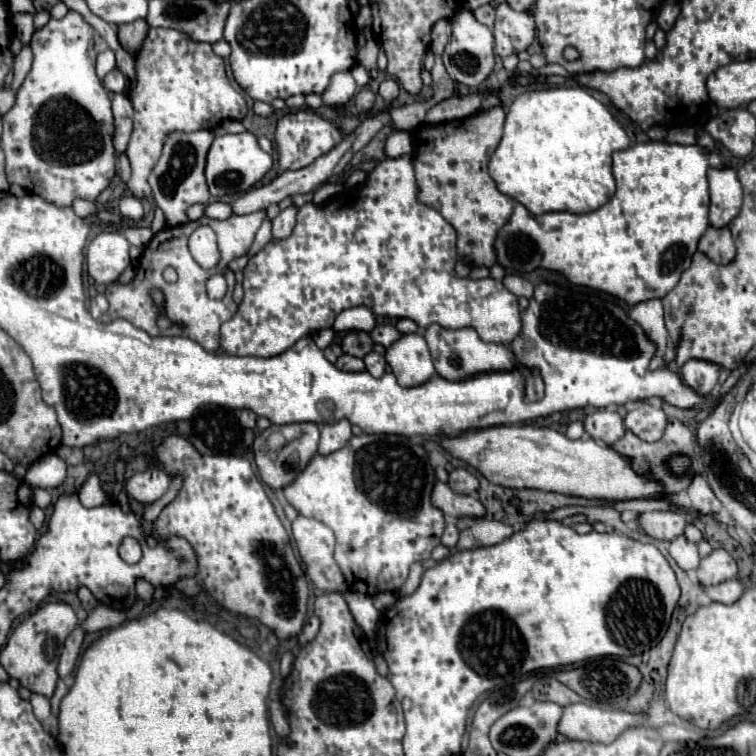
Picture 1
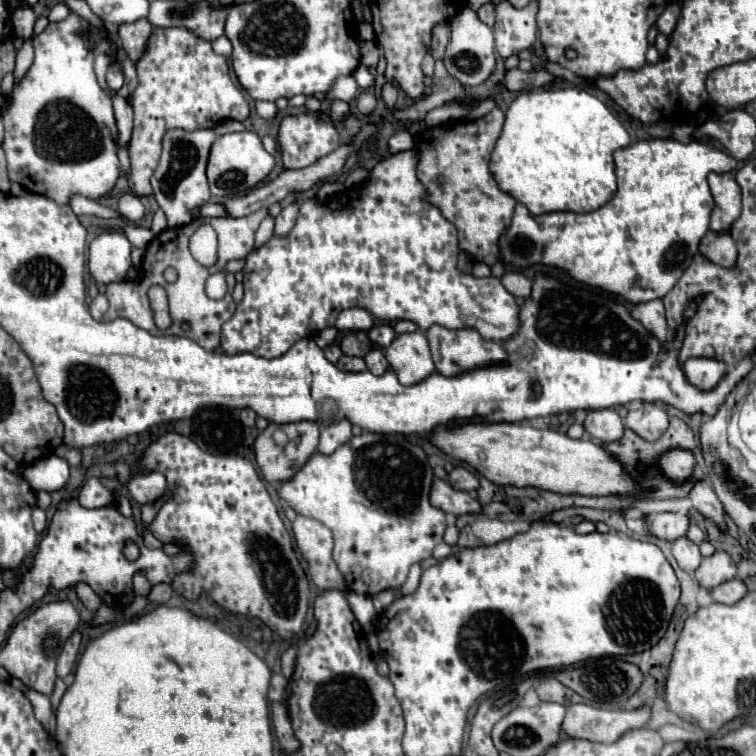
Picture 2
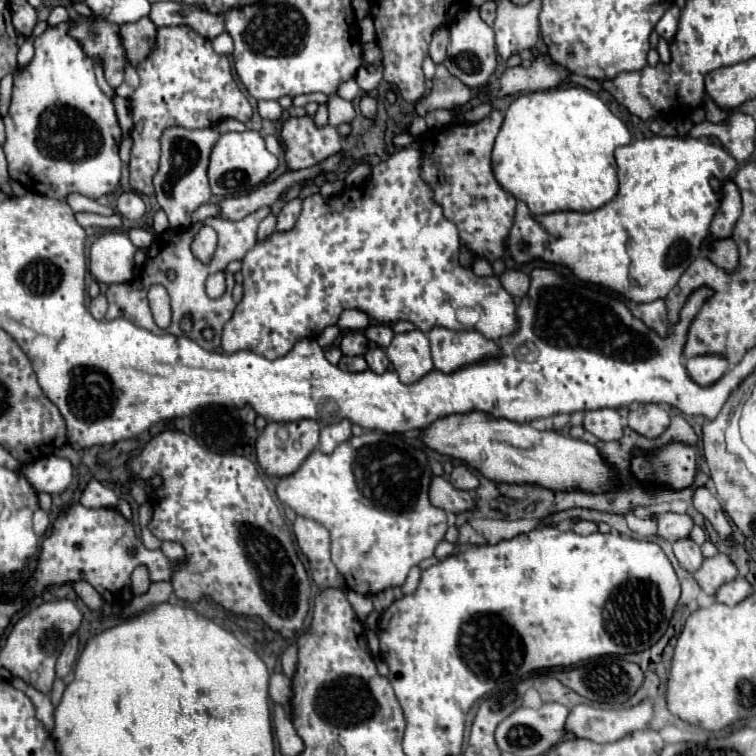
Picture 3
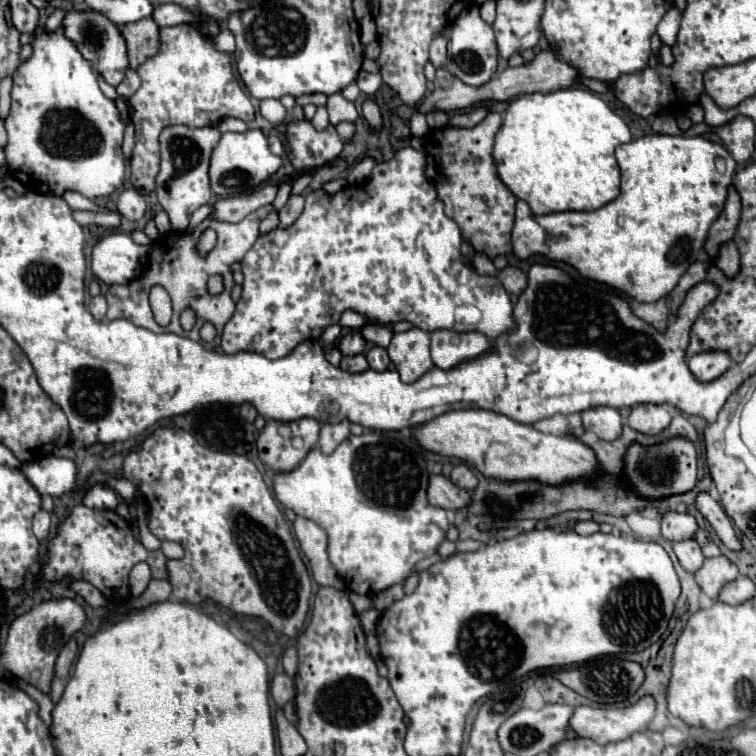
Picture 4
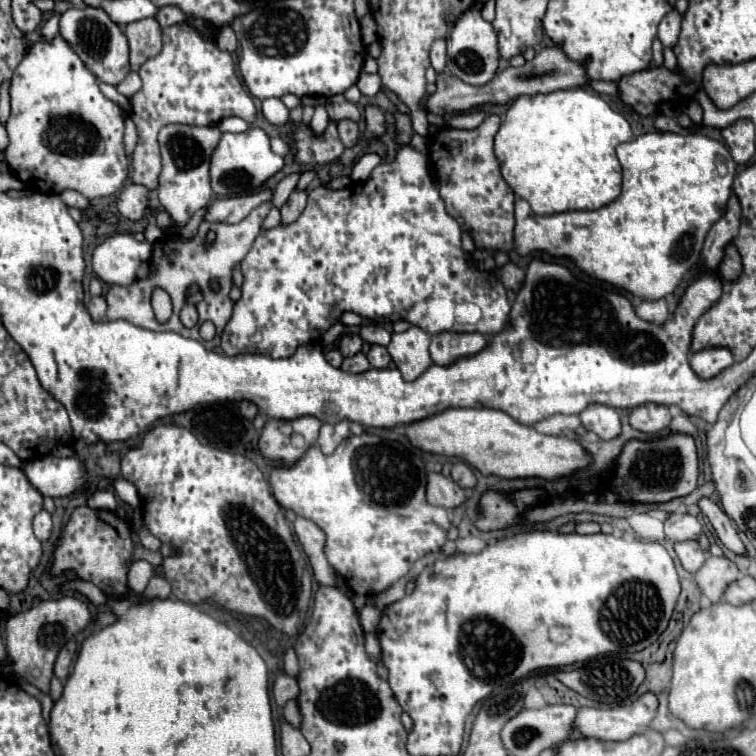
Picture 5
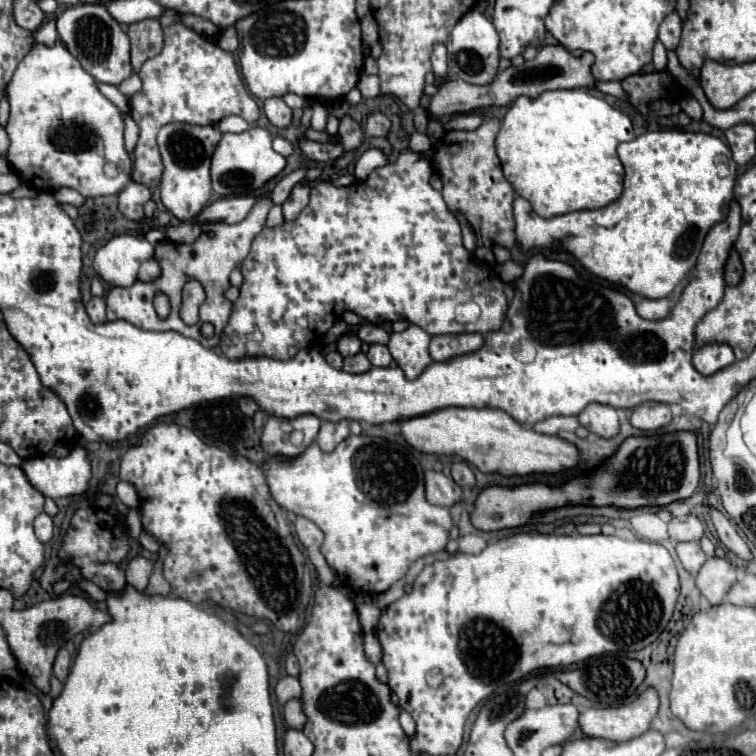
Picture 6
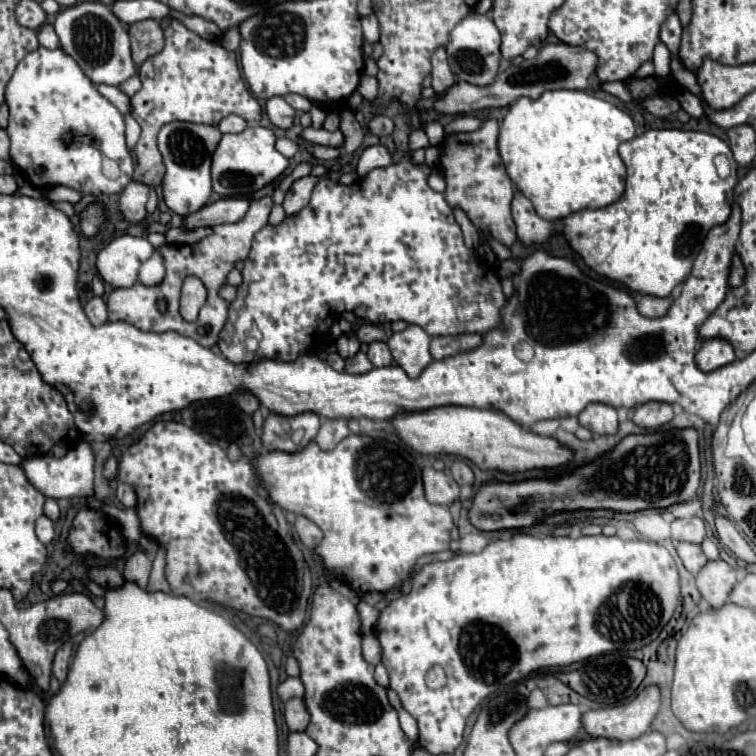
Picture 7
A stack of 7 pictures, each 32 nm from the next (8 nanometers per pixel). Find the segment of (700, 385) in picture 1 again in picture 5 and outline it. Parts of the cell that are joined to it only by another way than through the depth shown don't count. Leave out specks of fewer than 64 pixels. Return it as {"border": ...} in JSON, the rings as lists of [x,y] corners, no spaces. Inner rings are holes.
{"border":[[[704,348],[690,358],[690,366],[700,378],[712,378],[734,364],[734,356],[728,348]]]}

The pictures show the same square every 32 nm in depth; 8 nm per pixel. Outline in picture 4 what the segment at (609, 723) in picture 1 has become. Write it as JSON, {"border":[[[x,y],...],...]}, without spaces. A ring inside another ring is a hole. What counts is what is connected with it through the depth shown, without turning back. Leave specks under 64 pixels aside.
{"border":[[[642,696],[636,704],[626,708],[590,708],[580,706],[574,710],[570,728],[584,738],[592,738],[600,744],[626,740],[636,732],[648,730],[654,718],[656,702],[652,696]]]}

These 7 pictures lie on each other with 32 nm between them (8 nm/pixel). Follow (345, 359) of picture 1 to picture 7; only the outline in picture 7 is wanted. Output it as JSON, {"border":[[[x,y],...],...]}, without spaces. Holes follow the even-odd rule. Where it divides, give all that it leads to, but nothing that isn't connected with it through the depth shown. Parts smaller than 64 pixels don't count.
{"border":[[[358,352],[356,356],[346,360],[346,372],[348,374],[364,374],[364,372],[370,372],[372,368],[374,366],[372,366],[372,362],[368,360],[368,356],[364,352]]]}

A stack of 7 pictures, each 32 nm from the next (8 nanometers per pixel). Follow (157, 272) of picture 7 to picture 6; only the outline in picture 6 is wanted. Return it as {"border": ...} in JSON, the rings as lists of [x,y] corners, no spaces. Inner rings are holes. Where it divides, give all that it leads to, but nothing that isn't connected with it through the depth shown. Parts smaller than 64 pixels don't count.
{"border":[[[156,258],[146,260],[146,262],[140,266],[138,280],[148,282],[148,280],[158,280],[158,278],[160,278],[160,264],[158,264],[158,260],[156,260]]]}

